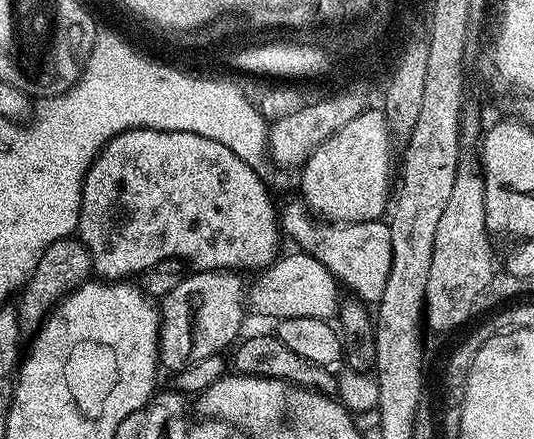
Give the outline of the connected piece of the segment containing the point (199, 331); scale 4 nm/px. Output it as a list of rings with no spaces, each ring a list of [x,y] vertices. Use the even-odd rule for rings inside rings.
[[[232,270],[193,271],[163,297],[160,309],[160,362],[172,374],[183,372],[204,358],[219,356],[237,343],[246,313],[246,280]]]

